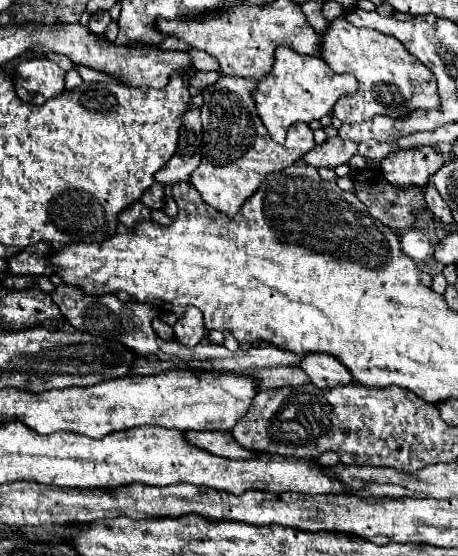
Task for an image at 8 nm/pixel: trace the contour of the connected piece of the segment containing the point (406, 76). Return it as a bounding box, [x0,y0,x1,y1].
[320,16,438,124]

